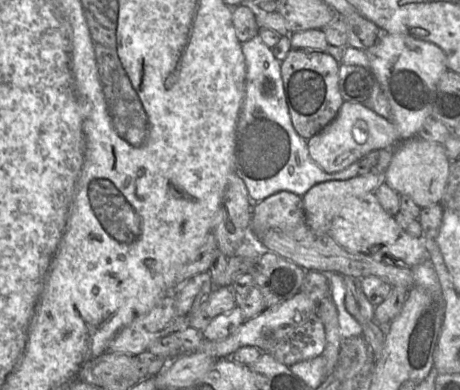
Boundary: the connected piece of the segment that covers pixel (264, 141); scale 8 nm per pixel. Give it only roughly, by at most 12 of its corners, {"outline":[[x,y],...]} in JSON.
{"outline":[[241,43],[235,173],[253,202],[359,175],[327,173],[294,129],[281,62]]}

